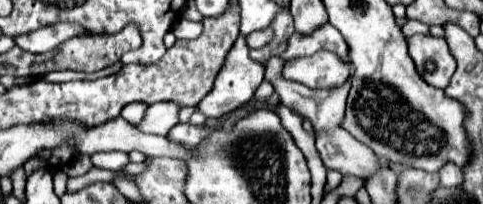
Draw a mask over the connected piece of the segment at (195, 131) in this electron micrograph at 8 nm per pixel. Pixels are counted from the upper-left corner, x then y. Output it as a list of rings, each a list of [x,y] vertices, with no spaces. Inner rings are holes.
[[[176,124],[170,132],[168,132],[168,140],[174,144],[182,144],[186,148],[192,148],[198,144],[198,140],[202,140],[204,136],[208,136],[210,132],[202,126],[192,126],[192,124]]]

